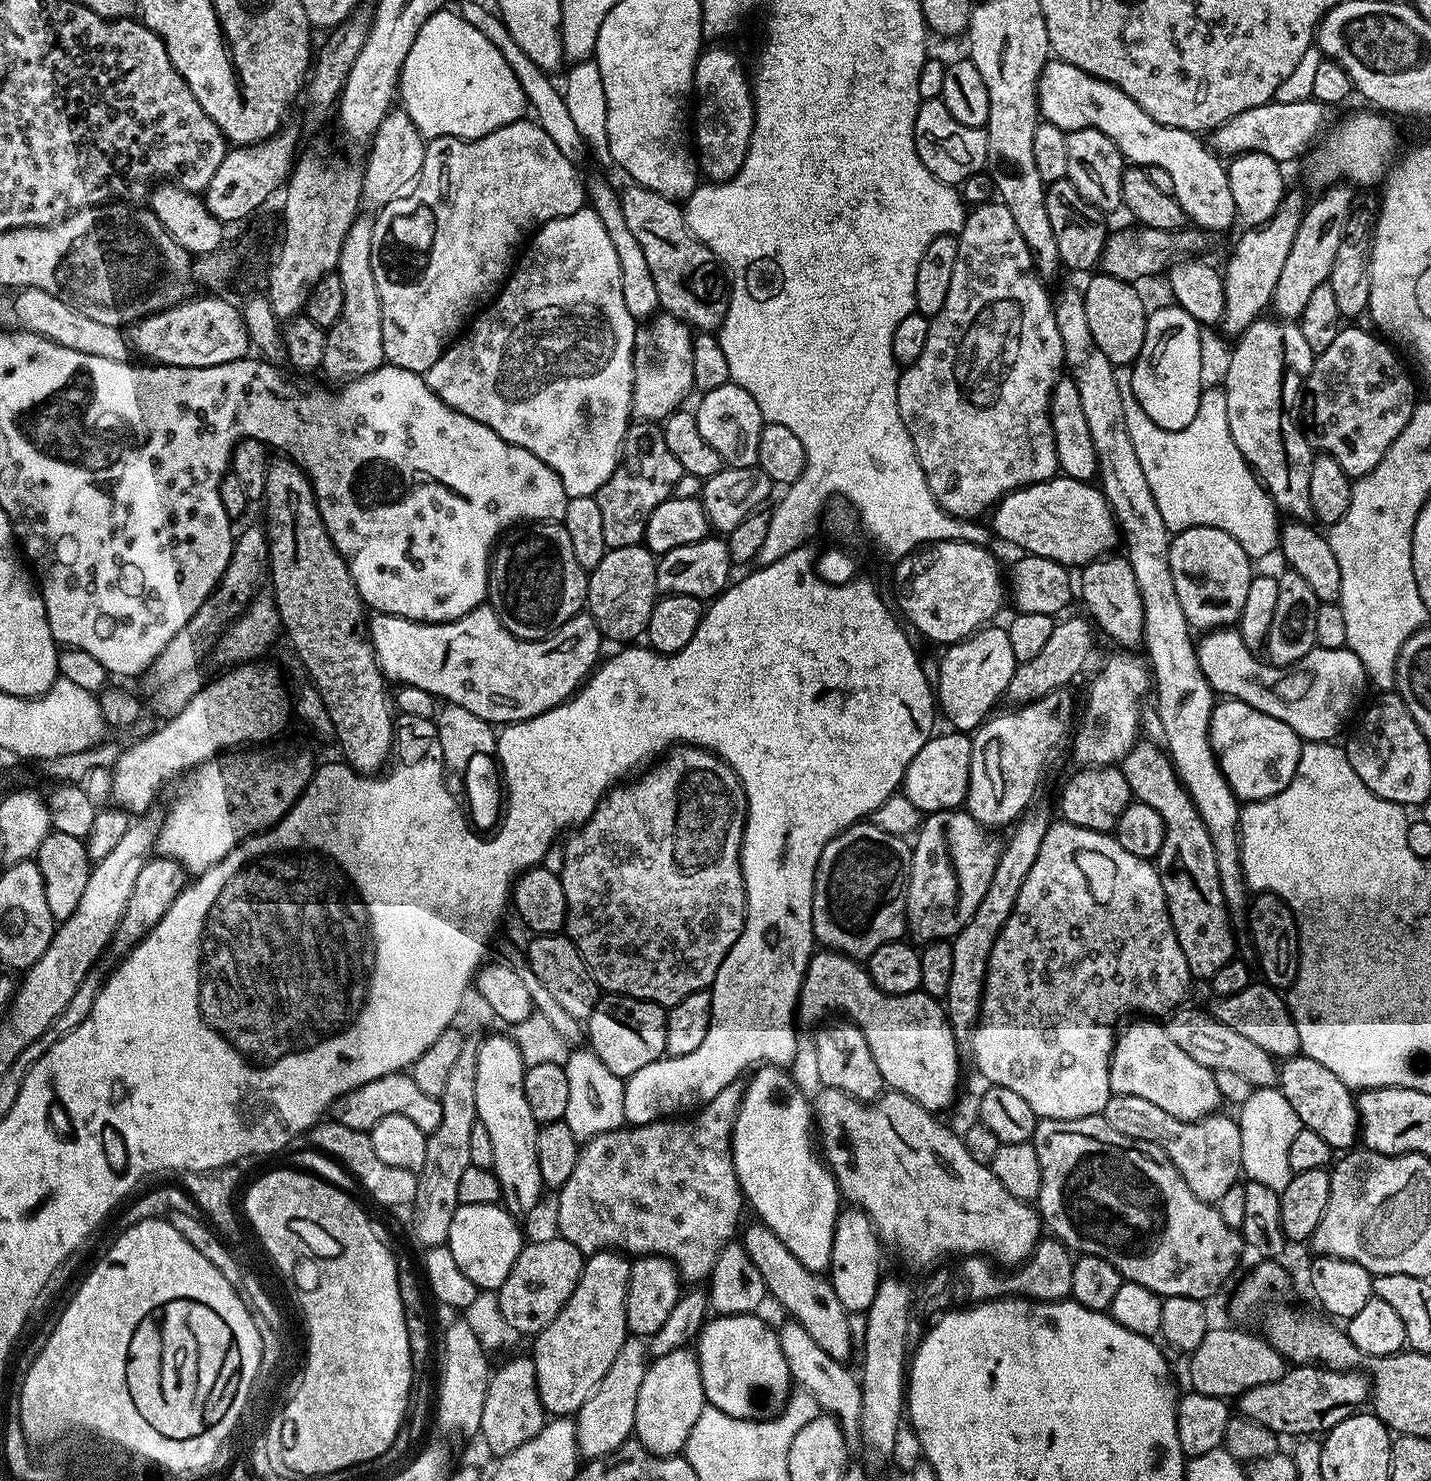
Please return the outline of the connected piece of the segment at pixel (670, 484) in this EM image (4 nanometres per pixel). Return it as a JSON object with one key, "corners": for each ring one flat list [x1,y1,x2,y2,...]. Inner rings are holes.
{"corners":[[636,420,629,423,628,434,624,441,624,447,620,453,620,461,616,463,614,474,606,478,606,482,596,492,598,511,602,514,602,535,606,537,606,546,610,548,621,548,643,541,646,522,650,514,654,514,654,506,666,502,673,495,678,478,686,475,684,468,670,454,670,446,666,446,663,427,651,420]]}

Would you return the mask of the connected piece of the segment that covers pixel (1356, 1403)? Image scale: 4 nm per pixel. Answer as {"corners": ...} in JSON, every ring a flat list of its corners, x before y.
{"corners":[[1292,1366,1278,1378,1278,1382,1266,1382,1266,1386,1254,1386,1246,1390,1238,1398,1239,1415,1250,1418,1254,1422,1262,1422,1271,1432,1284,1436,1296,1436,1295,1438,1312,1438,1319,1434,1326,1434,1338,1422,1342,1422,1353,1412,1363,1409,1370,1400,1370,1380,1363,1371,1345,1370,1339,1372,1333,1368,1321,1368,1319,1366]]}

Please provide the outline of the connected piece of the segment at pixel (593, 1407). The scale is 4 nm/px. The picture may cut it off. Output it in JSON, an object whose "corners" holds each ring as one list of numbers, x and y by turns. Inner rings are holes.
{"corners":[[629,1335,613,1365,596,1389,595,1394,584,1403,575,1416,576,1441,583,1459,608,1456,633,1435,636,1423,638,1393,642,1388,648,1365,648,1346,639,1336]]}

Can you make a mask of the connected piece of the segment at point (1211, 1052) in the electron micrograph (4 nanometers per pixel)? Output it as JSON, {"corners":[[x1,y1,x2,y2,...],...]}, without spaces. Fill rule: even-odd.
{"corners":[[1181,1006,1175,1009,1166,1020,1171,1040,1185,1054,1190,1054,1194,1062,1202,1062,1202,1066,1206,1066,1212,1072,1230,1070,1233,1074,1239,1074,1241,1078,1246,1078,1246,1082,1250,1082,1253,1088,1277,1087,1279,1079,1277,1057,1262,1050,1262,1046,1256,1045,1251,1038,1238,1034,1238,1030,1218,1022,1218,1018,1211,1011,1203,1012,1200,1008,1188,1007]]}

